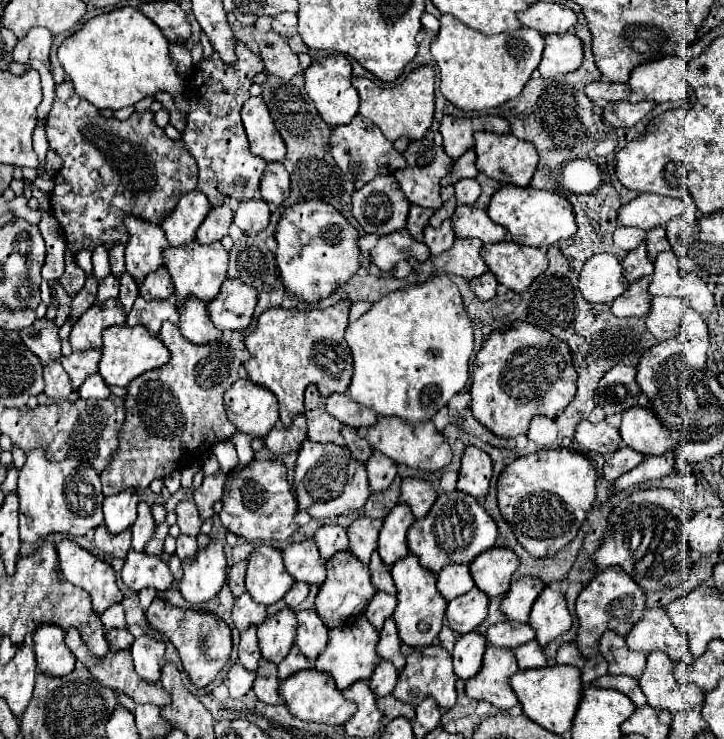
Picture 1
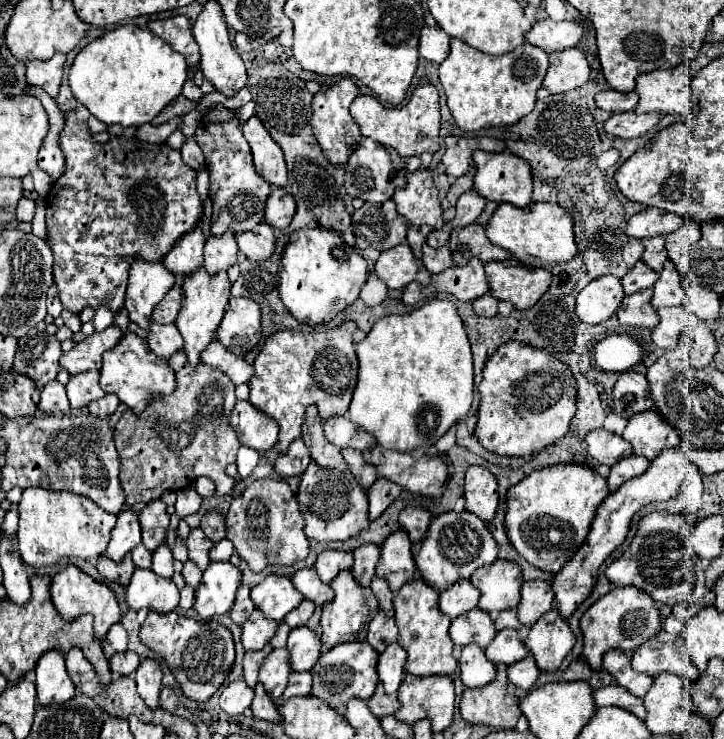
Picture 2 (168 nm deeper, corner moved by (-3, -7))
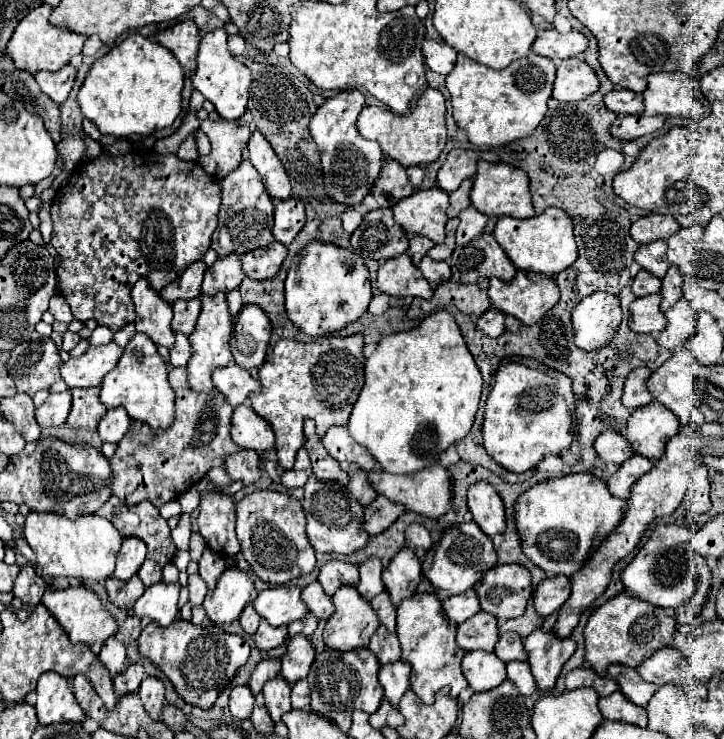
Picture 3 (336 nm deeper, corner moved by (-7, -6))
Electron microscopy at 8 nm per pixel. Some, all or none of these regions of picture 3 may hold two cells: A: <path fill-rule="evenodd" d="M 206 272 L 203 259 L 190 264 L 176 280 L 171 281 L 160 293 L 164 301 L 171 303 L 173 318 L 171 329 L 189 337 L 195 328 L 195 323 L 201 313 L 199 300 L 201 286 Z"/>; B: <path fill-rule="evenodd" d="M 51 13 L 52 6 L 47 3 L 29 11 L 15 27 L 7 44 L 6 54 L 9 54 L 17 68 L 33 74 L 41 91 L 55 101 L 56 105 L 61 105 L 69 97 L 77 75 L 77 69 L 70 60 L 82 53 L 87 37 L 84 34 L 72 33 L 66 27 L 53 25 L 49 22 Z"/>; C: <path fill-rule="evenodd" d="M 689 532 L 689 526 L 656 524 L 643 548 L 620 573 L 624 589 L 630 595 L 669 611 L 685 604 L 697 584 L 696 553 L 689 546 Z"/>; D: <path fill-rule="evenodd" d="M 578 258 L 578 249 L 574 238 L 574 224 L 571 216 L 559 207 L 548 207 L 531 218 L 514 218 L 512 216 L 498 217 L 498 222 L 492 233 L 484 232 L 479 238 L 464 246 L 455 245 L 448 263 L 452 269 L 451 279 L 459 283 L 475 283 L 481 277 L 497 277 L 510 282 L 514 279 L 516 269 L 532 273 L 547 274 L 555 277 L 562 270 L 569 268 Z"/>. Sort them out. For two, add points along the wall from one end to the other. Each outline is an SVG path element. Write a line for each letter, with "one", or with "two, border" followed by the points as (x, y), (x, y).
A: two, border (198, 297), (175, 300), (171, 303)
B: two, border (69, 63), (56, 70), (41, 69), (34, 75)
C: one
D: two, border (492, 232), (494, 239), (516, 268)

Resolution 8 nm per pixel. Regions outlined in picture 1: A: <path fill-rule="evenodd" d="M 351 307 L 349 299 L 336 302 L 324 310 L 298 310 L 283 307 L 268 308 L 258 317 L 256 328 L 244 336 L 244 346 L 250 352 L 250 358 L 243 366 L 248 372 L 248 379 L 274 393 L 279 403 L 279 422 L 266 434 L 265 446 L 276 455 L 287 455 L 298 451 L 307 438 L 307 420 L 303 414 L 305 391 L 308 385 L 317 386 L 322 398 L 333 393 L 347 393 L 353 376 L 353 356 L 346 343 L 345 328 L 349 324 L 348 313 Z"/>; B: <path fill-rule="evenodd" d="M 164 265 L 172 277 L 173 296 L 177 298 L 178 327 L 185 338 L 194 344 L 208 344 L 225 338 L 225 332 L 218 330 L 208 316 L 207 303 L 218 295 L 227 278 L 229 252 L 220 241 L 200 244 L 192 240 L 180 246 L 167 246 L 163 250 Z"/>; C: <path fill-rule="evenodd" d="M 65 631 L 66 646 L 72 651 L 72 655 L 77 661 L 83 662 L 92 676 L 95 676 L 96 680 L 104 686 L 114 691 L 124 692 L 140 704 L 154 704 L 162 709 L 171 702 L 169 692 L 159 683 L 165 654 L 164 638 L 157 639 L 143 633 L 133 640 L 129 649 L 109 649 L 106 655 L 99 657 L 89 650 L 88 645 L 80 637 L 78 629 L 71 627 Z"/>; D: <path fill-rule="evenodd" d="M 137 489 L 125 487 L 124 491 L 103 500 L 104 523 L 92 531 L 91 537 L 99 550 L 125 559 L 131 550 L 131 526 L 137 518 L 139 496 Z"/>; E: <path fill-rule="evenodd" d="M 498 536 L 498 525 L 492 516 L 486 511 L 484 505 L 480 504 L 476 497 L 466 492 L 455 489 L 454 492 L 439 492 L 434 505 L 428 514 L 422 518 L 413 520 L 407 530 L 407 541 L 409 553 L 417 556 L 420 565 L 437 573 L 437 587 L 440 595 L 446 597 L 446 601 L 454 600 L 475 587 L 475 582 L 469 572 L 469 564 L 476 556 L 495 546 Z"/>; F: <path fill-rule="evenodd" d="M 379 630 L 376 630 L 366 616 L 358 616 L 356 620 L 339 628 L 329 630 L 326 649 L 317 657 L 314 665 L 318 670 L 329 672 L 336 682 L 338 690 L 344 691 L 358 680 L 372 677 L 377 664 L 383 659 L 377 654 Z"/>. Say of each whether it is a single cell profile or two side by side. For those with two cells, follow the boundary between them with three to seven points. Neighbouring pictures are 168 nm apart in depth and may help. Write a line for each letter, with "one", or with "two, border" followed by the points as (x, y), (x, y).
A: two, border (302, 413), (296, 413), (287, 426), (279, 421)
B: two, border (207, 302), (190, 294), (177, 304)
C: two, border (129, 649), (135, 671), (148, 681), (158, 682)
D: two, border (104, 522), (105, 526), (112, 533), (126, 528), (130, 529)
E: two, border (468, 565), (465, 563), (448, 563), (436, 572)
F: one

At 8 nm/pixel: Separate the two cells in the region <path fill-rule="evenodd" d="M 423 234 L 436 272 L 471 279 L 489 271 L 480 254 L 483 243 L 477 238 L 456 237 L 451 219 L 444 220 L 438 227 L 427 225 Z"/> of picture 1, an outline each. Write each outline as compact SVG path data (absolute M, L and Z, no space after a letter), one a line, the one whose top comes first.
M451 219L444 220L438 227L432 227L427 225L424 227L424 244L430 249L431 256L441 254L451 246L454 245L454 241L457 238L452 229Z
M456 238L450 249L431 256L436 272L442 275L454 274L471 279L489 271L488 265L481 257L483 243L477 238Z

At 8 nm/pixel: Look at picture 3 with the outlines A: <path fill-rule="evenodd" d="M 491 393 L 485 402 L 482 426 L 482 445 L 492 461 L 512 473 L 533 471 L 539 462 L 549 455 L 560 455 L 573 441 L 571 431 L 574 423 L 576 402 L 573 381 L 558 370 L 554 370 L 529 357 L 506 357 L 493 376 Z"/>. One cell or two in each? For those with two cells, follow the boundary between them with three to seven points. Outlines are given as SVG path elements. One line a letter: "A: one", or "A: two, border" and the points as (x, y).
A: one

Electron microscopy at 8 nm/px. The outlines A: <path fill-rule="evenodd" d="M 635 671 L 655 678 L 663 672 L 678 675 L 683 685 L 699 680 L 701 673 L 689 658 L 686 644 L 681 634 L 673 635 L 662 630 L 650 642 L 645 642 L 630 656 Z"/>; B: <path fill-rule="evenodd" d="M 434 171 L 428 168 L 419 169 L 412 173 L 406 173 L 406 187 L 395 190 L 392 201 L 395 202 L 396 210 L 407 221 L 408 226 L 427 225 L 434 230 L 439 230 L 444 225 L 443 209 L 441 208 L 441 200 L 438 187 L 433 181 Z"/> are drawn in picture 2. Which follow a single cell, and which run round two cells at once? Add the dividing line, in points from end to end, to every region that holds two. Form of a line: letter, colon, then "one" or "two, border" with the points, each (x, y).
A: one
B: one

